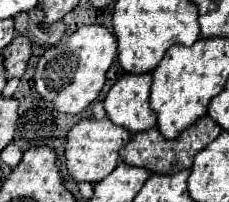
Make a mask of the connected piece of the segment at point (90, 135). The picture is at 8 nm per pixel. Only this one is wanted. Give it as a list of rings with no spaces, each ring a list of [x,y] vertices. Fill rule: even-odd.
[[[87,118],[77,122],[69,136],[67,136],[67,146],[65,146],[65,160],[67,168],[73,180],[77,182],[99,182],[105,176],[109,176],[117,162],[119,162],[119,150],[129,142],[131,132],[123,130],[123,126],[115,126],[109,118]]]

